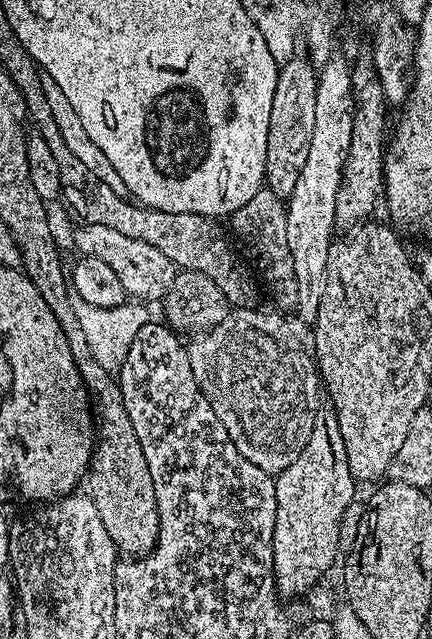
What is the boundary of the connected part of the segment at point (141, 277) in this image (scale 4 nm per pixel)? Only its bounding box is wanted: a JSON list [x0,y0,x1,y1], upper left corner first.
[73,224,179,302]

